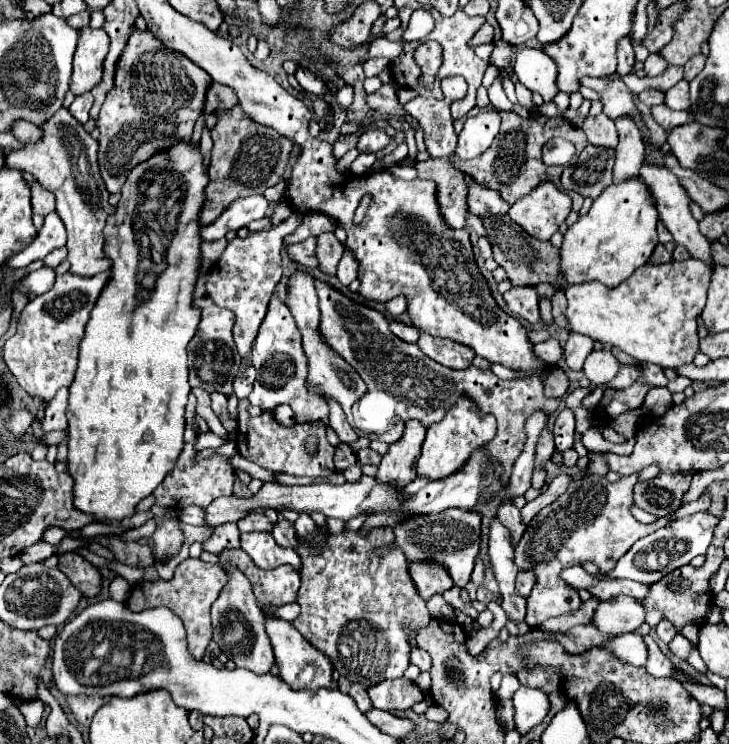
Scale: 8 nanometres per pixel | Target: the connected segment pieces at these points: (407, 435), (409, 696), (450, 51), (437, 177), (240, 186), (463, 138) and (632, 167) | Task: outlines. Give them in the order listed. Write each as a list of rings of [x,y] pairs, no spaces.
[[[407,420],[405,422],[405,432],[403,432],[401,440],[391,444],[389,452],[383,456],[383,460],[379,464],[377,480],[385,480],[387,484],[401,484],[401,486],[407,486],[409,482],[413,482],[417,478],[415,466],[417,466],[417,456],[421,454],[423,438],[425,438],[425,426],[419,420]]]
[[[401,678],[401,680],[383,680],[369,688],[369,696],[375,708],[379,710],[407,710],[413,704],[423,700],[421,690],[415,682]]]
[[[433,10],[433,18],[435,18],[435,28],[433,32],[429,34],[431,40],[437,40],[441,46],[443,46],[443,78],[447,76],[463,76],[465,82],[469,84],[469,90],[465,94],[465,98],[461,100],[455,100],[451,102],[451,114],[453,114],[453,120],[459,120],[463,116],[467,116],[467,112],[471,108],[475,108],[475,92],[477,88],[481,86],[481,80],[483,80],[483,74],[485,74],[485,68],[487,64],[475,56],[473,52],[473,46],[469,46],[469,40],[473,38],[473,34],[479,30],[479,27],[485,22],[485,16],[467,16],[463,10],[455,12],[451,18],[445,18],[441,16],[437,10]]]
[[[429,158],[427,162],[415,164],[417,176],[423,180],[433,180],[437,184],[437,204],[445,224],[453,230],[465,228],[467,212],[467,184],[465,174],[451,166],[449,158]]]
[[[233,106],[231,110],[215,110],[215,116],[217,124],[211,128],[211,184],[205,190],[207,198],[205,208],[201,210],[201,224],[205,226],[213,224],[213,220],[217,220],[233,200],[263,194],[269,186],[281,182],[293,150],[293,142],[273,128],[265,128],[263,124],[251,120],[241,106]]]
[[[479,112],[477,116],[467,118],[459,134],[459,144],[455,154],[463,160],[477,158],[479,154],[483,154],[497,136],[499,122],[501,118],[497,112]]]
[[[619,116],[615,120],[615,126],[617,126],[617,132],[621,134],[621,140],[615,150],[617,164],[613,168],[613,182],[619,182],[631,176],[639,176],[645,144],[639,132],[639,126],[631,116]]]

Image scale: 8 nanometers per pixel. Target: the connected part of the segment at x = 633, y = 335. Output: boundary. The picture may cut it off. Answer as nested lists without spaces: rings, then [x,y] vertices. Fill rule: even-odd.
[[[701,260],[643,264],[615,288],[593,280],[569,284],[565,318],[573,332],[627,352],[639,362],[677,370],[699,350],[697,314],[701,314],[711,284],[711,268]]]

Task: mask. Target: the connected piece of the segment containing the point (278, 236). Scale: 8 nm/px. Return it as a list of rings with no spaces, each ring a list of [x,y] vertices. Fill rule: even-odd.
[[[293,212],[287,220],[283,220],[279,226],[273,226],[271,230],[253,232],[247,238],[239,238],[239,236],[233,238],[227,244],[219,262],[211,268],[211,274],[207,280],[207,294],[215,300],[217,306],[223,306],[237,316],[235,328],[233,328],[233,338],[235,338],[237,352],[241,354],[241,358],[245,358],[251,352],[257,330],[265,318],[273,288],[281,280],[281,274],[283,274],[283,268],[281,268],[283,238],[287,234],[293,234],[301,222],[303,222],[303,216]]]

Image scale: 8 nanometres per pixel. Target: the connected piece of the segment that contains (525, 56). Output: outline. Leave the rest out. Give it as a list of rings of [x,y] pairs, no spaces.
[[[541,48],[519,50],[513,68],[525,88],[529,88],[531,92],[539,92],[545,100],[553,100],[553,96],[557,94],[557,68]]]

